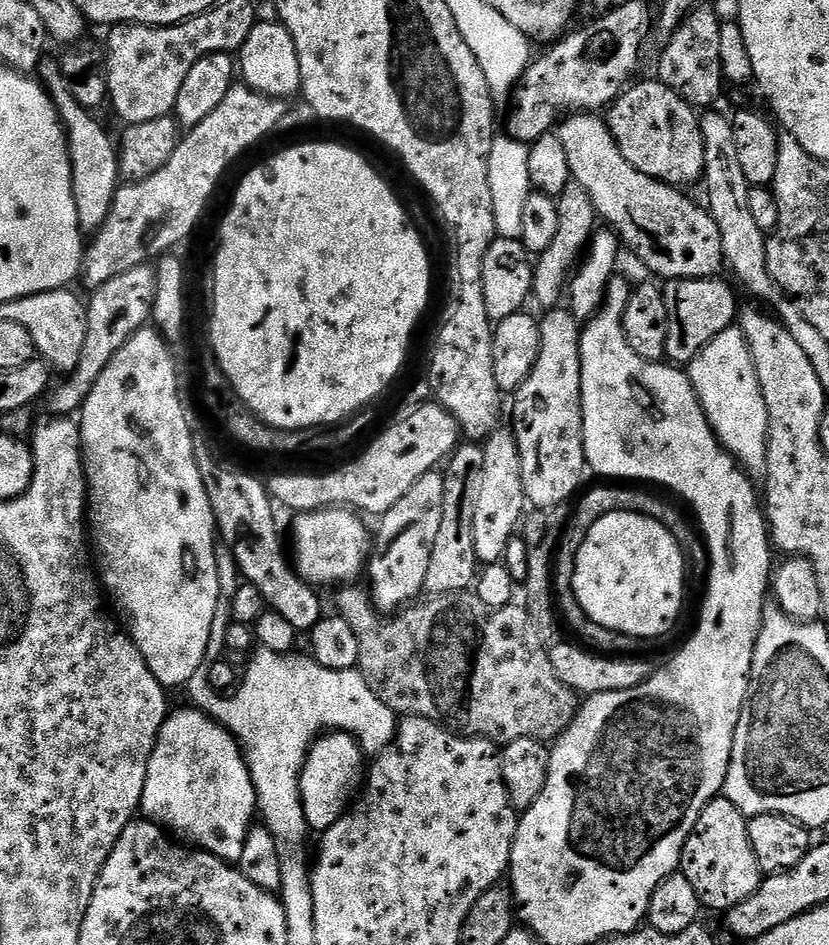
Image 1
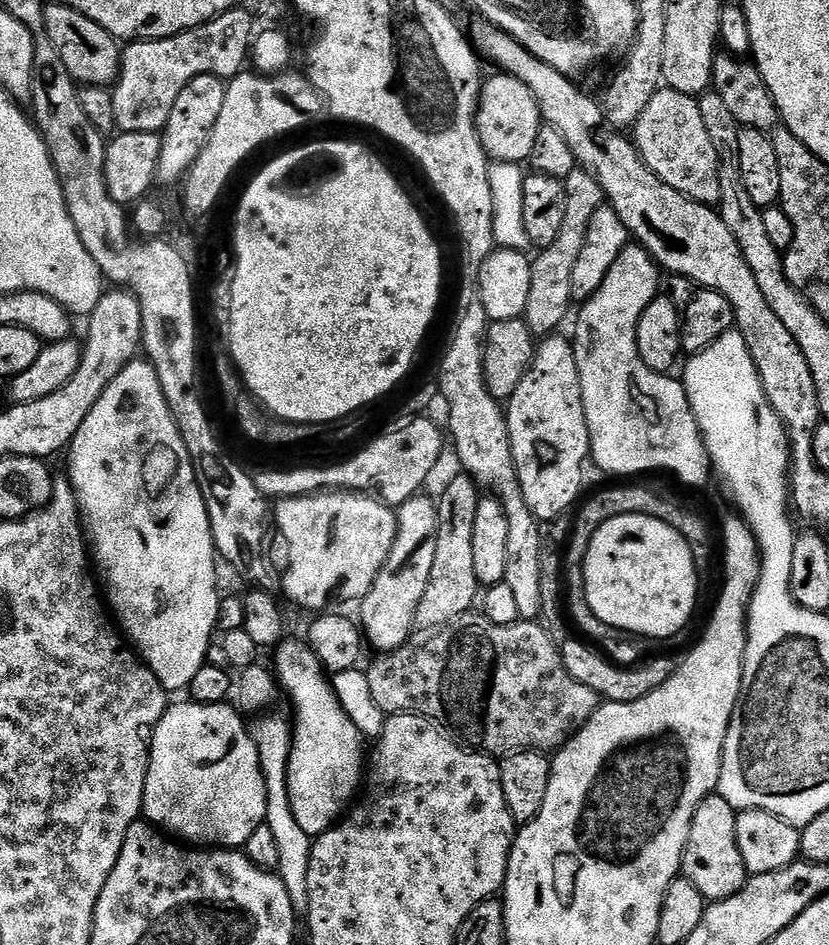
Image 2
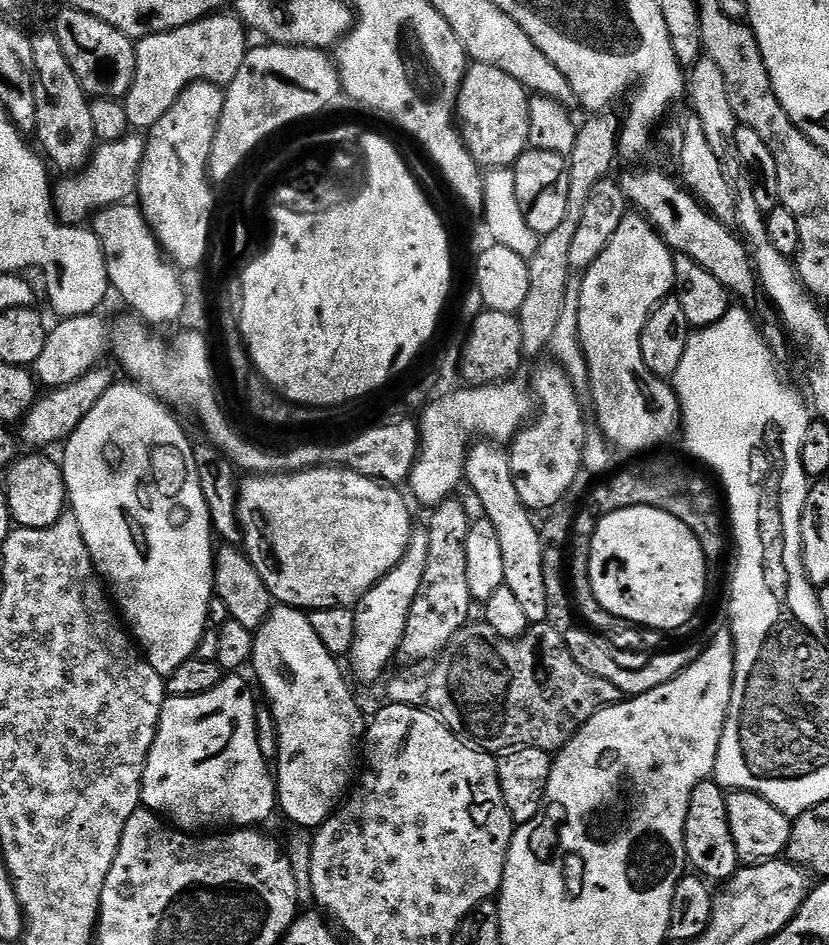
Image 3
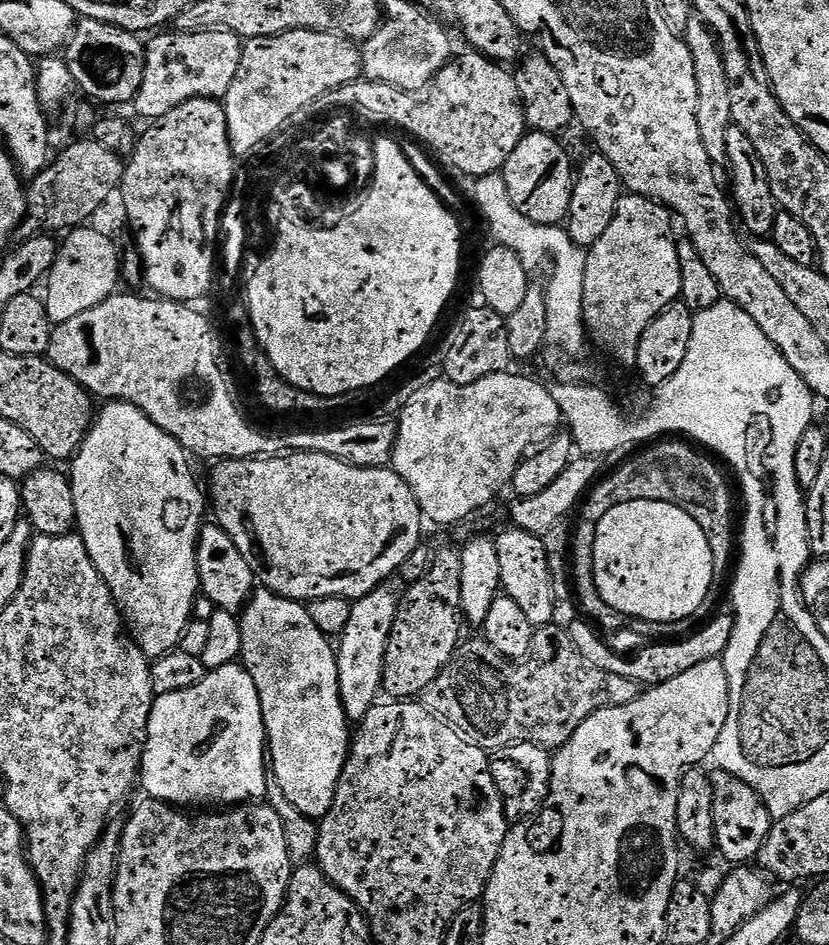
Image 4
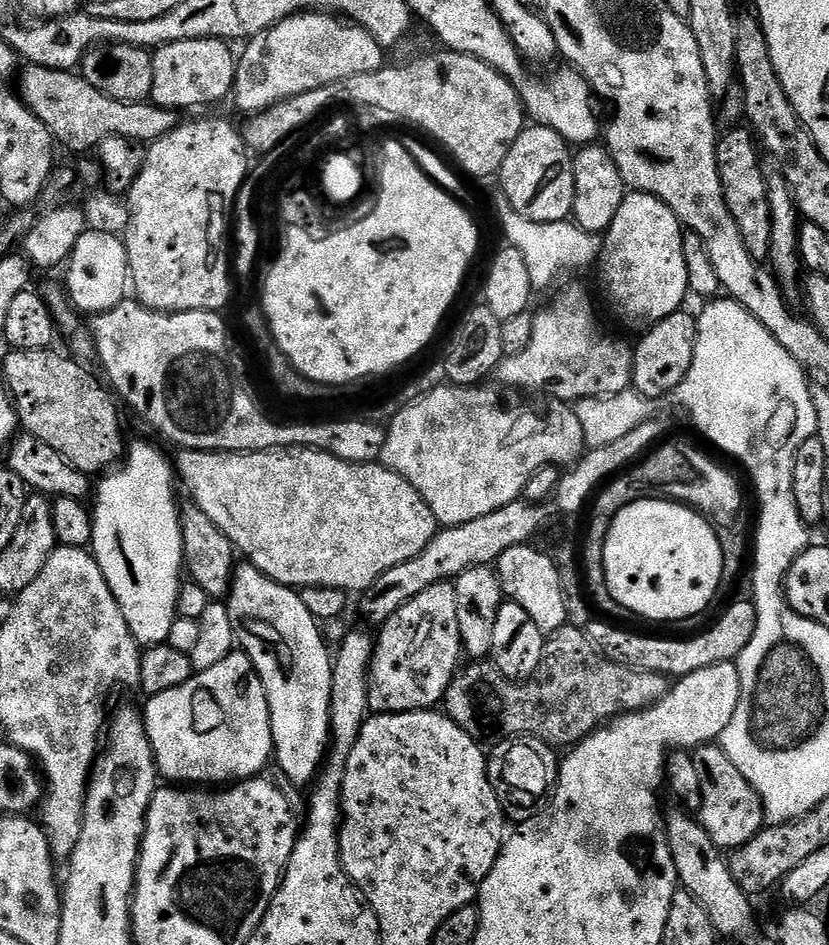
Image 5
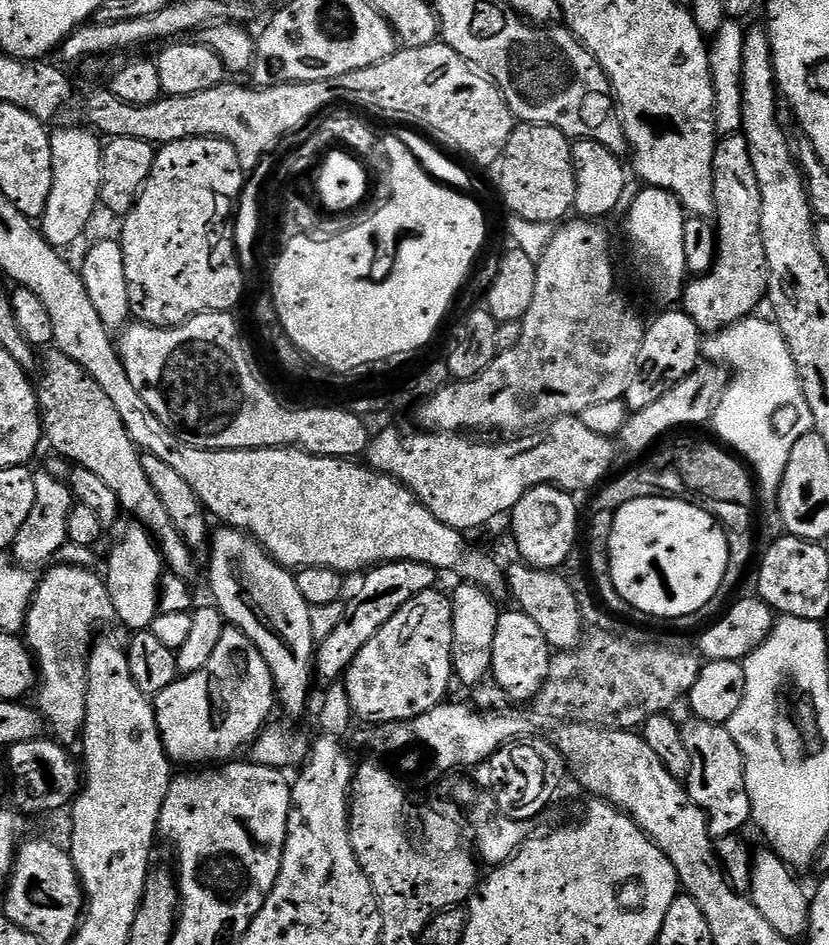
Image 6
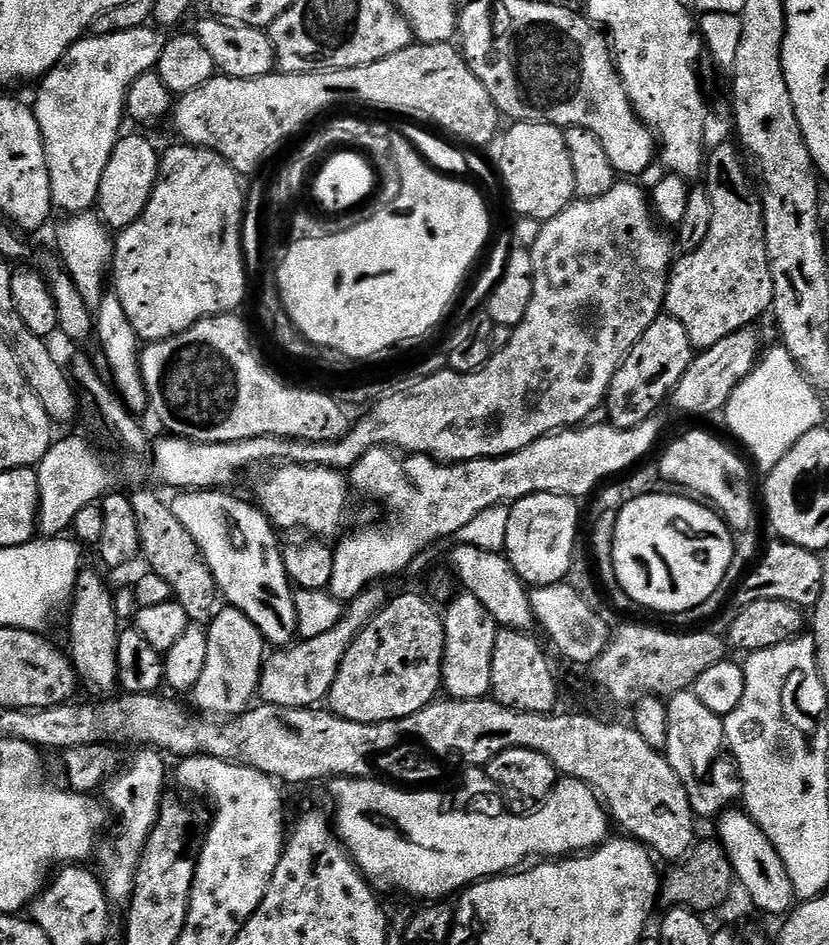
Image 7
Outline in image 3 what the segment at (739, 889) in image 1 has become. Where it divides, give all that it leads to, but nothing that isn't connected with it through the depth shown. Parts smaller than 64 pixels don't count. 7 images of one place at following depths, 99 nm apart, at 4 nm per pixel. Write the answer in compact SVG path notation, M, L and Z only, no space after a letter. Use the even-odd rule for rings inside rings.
M712 778L694 786L690 794L690 806L686 814L686 830L684 831L684 849L688 855L687 863L691 867L693 864L697 868L693 869L708 882L728 880L742 864L738 850L734 846L734 838L730 834L727 801L725 789Z

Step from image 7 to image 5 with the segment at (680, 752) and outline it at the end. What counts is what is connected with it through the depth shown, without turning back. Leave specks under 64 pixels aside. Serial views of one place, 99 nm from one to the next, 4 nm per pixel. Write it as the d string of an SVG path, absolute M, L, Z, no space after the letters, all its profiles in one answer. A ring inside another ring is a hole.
M719 743L702 744L691 753L691 757L698 770L698 783L702 786L698 821L706 834L721 850L735 850L750 842L766 824L764 807L754 786L742 778L742 770L730 762Z

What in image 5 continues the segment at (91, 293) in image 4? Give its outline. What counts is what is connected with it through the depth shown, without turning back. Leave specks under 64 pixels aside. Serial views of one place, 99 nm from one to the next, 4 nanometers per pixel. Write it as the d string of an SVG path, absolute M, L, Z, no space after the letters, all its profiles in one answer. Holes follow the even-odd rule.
M85 230L78 238L66 265L68 284L66 295L77 313L108 312L121 304L130 292L130 273L128 255L123 239L114 233L100 233Z

